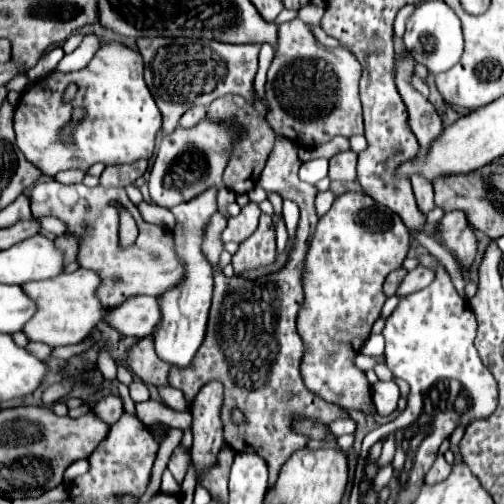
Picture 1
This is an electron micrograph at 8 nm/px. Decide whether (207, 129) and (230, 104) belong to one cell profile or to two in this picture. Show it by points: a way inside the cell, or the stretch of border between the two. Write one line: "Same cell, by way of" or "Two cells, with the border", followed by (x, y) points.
Two cells, with the border (207, 116), (214, 120), (223, 120), (235, 116), (239, 123), (246, 127), (248, 137), (235, 147), (235, 152), (230, 162)

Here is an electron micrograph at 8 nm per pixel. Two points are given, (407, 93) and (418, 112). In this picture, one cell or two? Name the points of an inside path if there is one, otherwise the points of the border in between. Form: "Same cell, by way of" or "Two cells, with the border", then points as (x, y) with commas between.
Same cell, by way of (413, 104)

